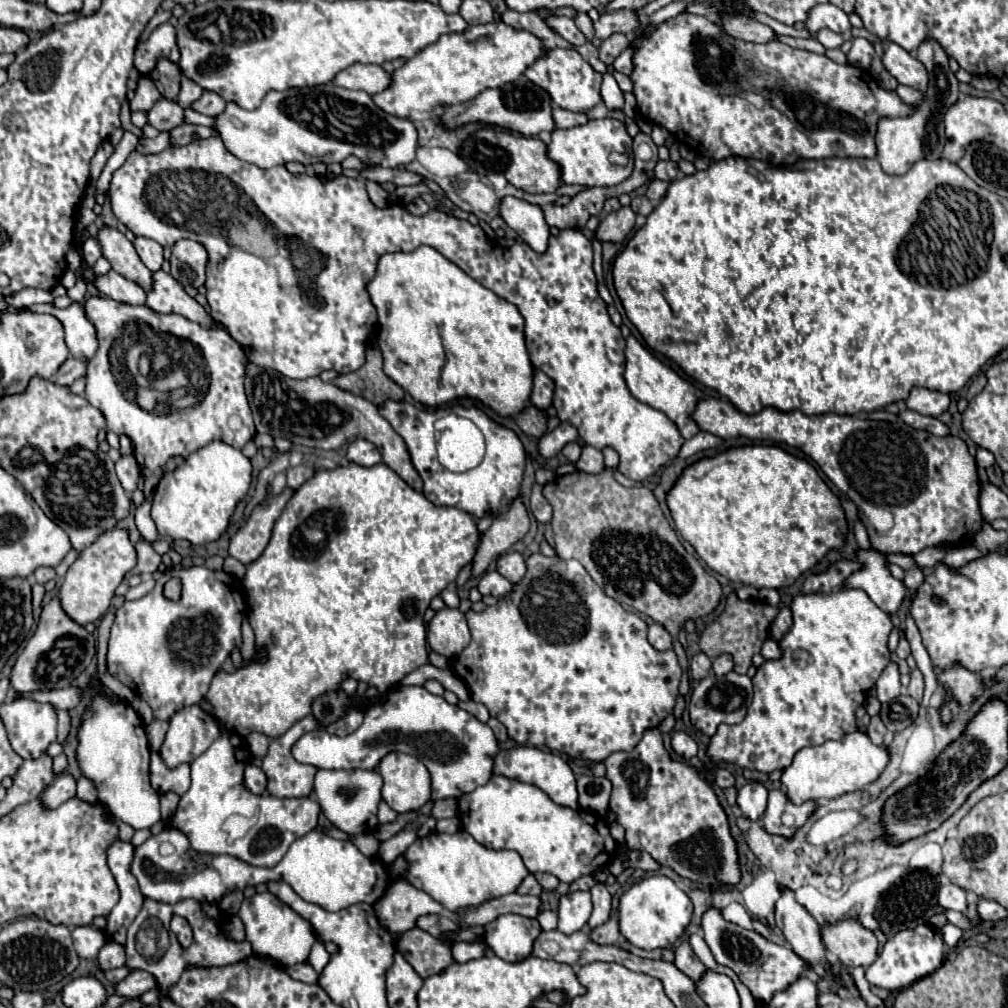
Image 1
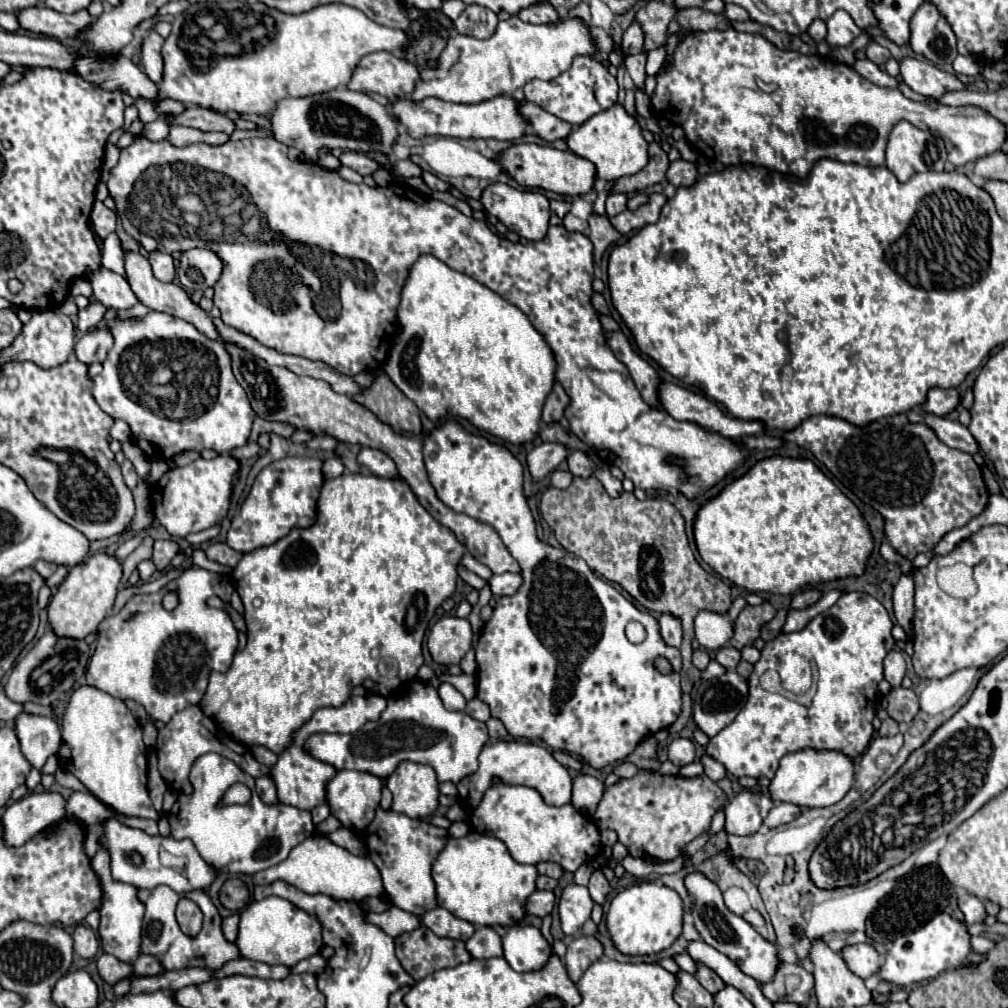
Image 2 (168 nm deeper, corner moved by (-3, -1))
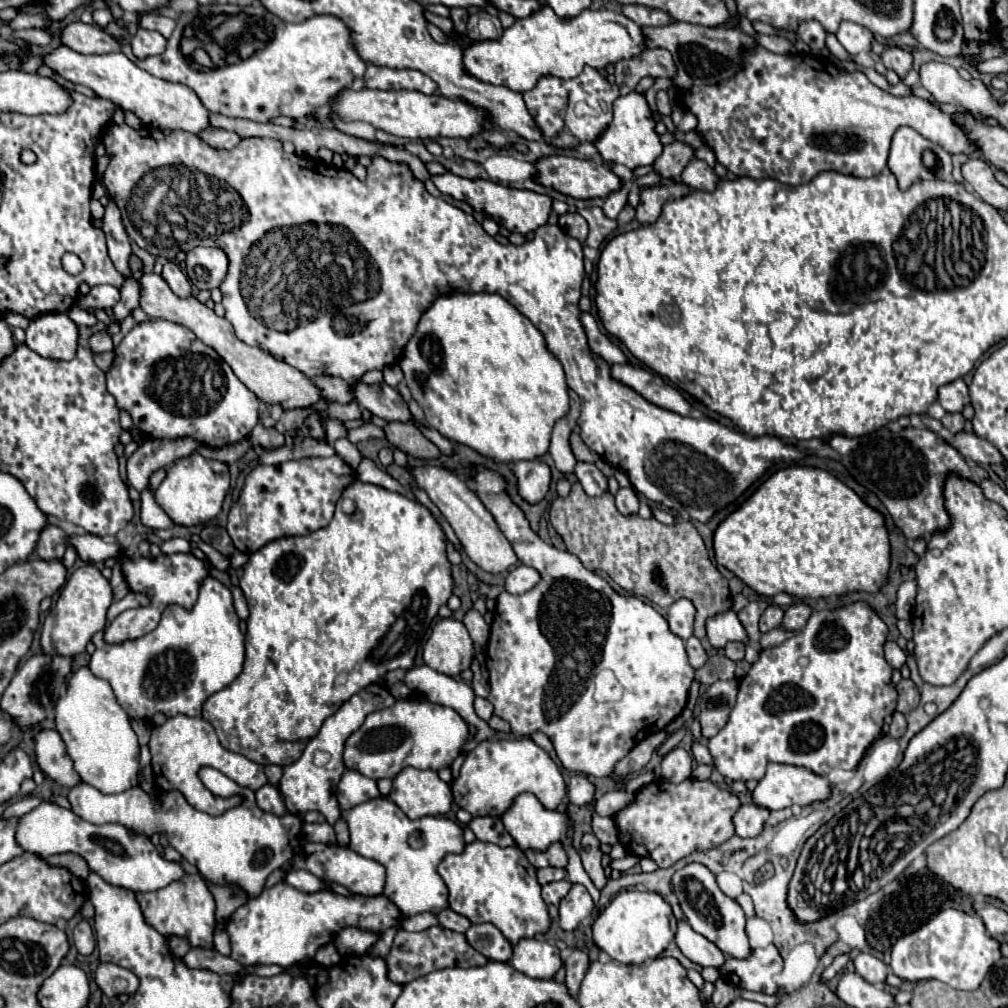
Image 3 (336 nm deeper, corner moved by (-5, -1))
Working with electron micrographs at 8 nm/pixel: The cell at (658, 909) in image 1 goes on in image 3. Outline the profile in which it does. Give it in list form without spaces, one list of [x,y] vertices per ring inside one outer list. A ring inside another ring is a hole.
[[[622,891],[600,913],[592,927],[596,945],[606,951],[614,961],[626,965],[638,965],[646,959],[656,959],[676,935],[676,917],[670,903],[654,891]]]

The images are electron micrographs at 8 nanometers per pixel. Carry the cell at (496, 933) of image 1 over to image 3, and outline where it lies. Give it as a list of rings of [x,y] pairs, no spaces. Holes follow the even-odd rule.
[[[520,939],[514,945],[510,963],[514,969],[534,979],[552,979],[562,965],[560,951],[540,939]]]

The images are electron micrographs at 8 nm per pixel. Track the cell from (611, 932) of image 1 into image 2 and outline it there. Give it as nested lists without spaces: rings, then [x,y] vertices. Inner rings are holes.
[[[576,937],[568,943],[568,951],[564,957],[564,965],[568,977],[578,983],[582,973],[602,957],[602,945],[594,937]]]

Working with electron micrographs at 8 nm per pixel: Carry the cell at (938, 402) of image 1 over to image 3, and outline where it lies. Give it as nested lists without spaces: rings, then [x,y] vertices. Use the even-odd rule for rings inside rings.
[[[956,379],[948,385],[942,385],[938,389],[938,403],[948,411],[948,413],[956,413],[956,411],[962,411],[962,407],[966,403],[970,403],[970,397],[968,397],[968,387],[962,379]]]

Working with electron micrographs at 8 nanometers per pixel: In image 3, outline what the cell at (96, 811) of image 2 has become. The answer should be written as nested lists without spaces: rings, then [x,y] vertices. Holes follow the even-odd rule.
[[[202,767],[202,771],[198,771],[198,777],[214,795],[220,797],[230,797],[236,793],[242,795],[244,797],[242,805],[214,817],[190,807],[180,791],[160,793],[158,797],[150,799],[140,787],[132,787],[116,795],[104,795],[88,783],[74,785],[68,793],[68,801],[72,805],[72,811],[88,823],[96,825],[120,823],[132,831],[146,835],[152,835],[154,831],[164,831],[168,843],[188,863],[194,863],[208,881],[218,885],[240,885],[244,891],[250,893],[250,897],[260,895],[266,877],[272,871],[280,869],[282,863],[292,859],[294,845],[290,845],[290,831],[294,825],[304,823],[302,817],[290,813],[282,817],[264,813],[256,805],[252,789],[240,787],[224,773],[214,771],[214,767]]]

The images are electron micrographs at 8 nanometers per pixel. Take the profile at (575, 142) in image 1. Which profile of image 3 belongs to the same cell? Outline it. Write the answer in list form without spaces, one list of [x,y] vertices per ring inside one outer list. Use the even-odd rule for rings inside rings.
[[[632,91],[614,101],[614,119],[606,127],[606,131],[594,141],[594,147],[598,149],[604,163],[626,163],[626,167],[630,169],[652,165],[660,157],[662,143],[654,131],[654,119],[642,93]]]

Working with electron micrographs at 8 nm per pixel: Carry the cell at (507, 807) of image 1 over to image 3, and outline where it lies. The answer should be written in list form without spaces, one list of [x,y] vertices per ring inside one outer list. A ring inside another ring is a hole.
[[[532,793],[516,795],[512,805],[500,819],[504,823],[504,829],[512,835],[514,845],[520,851],[528,851],[528,849],[530,851],[546,851],[546,847],[550,847],[550,843],[562,843],[568,835],[568,823],[570,823],[570,815],[566,811],[546,809]]]

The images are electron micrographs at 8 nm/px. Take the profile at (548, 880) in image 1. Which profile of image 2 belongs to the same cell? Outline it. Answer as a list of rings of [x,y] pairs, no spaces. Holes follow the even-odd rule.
[[[552,861],[539,863],[537,866],[539,875],[548,875],[548,877],[554,877],[554,879],[560,879],[564,869],[558,865],[558,863],[552,863]]]

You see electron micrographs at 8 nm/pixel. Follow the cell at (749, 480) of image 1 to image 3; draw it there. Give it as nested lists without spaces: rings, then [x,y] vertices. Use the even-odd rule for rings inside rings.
[[[792,465],[774,471],[716,527],[714,557],[718,565],[732,571],[760,595],[772,597],[782,591],[798,599],[818,599],[848,591],[878,591],[890,567],[890,541],[882,515],[870,509],[850,487],[824,469]]]

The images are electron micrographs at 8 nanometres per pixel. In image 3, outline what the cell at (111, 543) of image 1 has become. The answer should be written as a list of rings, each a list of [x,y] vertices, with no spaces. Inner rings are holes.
[[[94,565],[78,567],[66,581],[66,585],[60,591],[60,597],[56,605],[50,609],[50,613],[44,619],[40,643],[42,651],[54,655],[78,655],[86,649],[88,641],[96,631],[100,631],[106,623],[106,611],[112,605],[112,587],[110,581],[100,573]]]

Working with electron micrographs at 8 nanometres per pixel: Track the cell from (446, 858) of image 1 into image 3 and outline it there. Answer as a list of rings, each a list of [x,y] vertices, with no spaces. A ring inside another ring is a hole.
[[[474,841],[462,853],[446,855],[438,865],[438,873],[448,887],[450,909],[466,915],[472,923],[494,923],[510,943],[548,931],[550,915],[540,897],[536,867],[530,865],[528,873],[528,859],[518,847]]]

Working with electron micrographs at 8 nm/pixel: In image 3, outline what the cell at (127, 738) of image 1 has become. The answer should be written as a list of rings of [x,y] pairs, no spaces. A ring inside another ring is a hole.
[[[82,667],[72,675],[66,697],[58,701],[56,729],[66,745],[66,753],[74,761],[74,771],[84,783],[96,787],[106,795],[128,791],[130,787],[138,785],[138,737],[130,725],[126,711],[116,701],[110,683],[94,677],[88,667]]]

